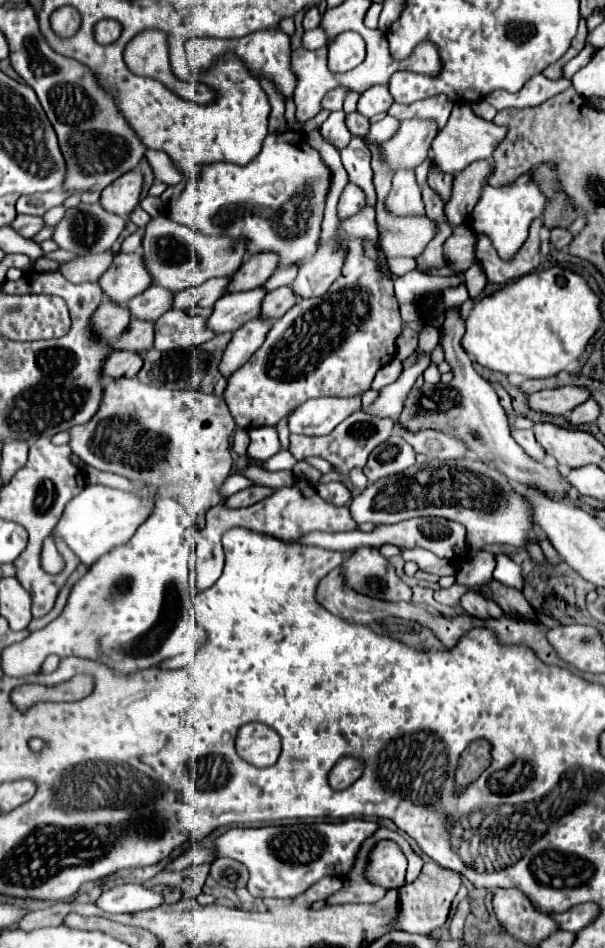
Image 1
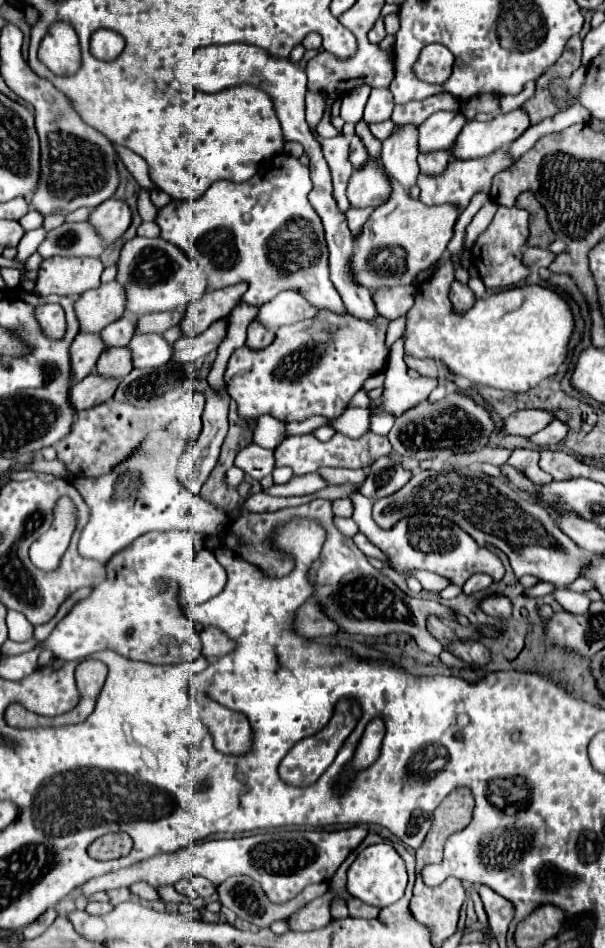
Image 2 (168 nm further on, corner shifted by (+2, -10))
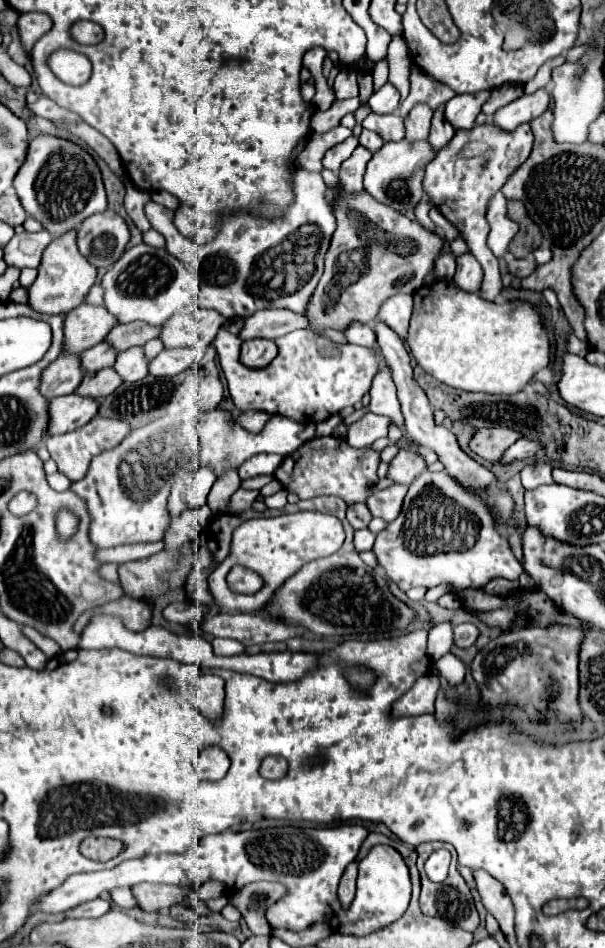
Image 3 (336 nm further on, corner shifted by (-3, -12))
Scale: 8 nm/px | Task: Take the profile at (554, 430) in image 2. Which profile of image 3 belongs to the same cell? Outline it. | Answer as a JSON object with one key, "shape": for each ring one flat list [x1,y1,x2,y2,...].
{"shape":[[519,438,515,444,511,444,505,454,501,456,501,464,511,464,515,460,527,460,527,458,533,458,541,448,537,448,537,444,533,444,531,440,525,440,525,438]]}

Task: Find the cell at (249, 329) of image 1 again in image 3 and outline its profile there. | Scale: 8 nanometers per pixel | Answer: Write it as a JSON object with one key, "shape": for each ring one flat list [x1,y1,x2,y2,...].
{"shape":[[201,468,197,472,189,472,179,478,171,486,171,494,167,500,167,512,171,518,177,518,183,510,201,508,207,504,207,494,215,482,213,472,209,468]]}

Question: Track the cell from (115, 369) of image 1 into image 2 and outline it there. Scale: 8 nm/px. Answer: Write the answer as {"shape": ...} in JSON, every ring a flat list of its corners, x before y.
{"shape":[[92,372,92,374,88,374,88,378,84,378,72,386,72,406,76,406,76,410,96,406,98,402,112,398,116,388,118,388,116,378,106,378,106,376]]}

